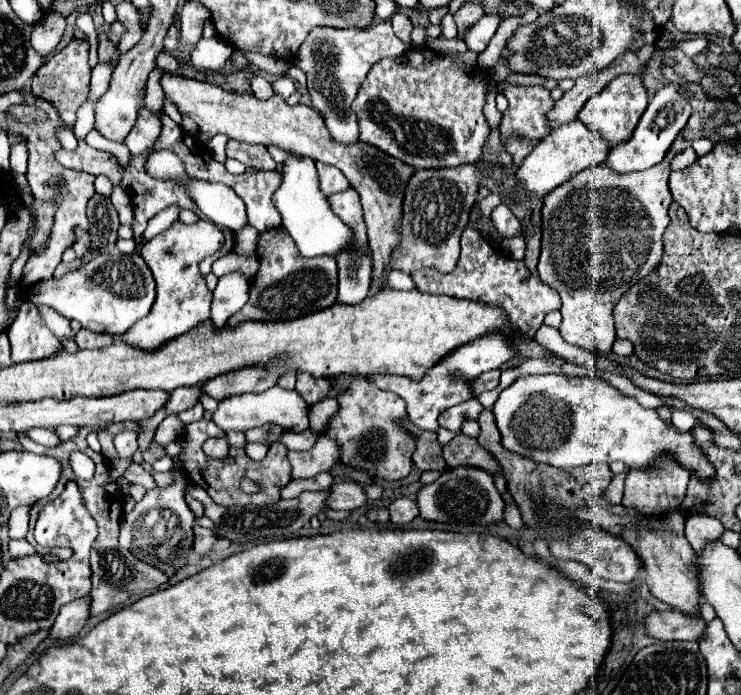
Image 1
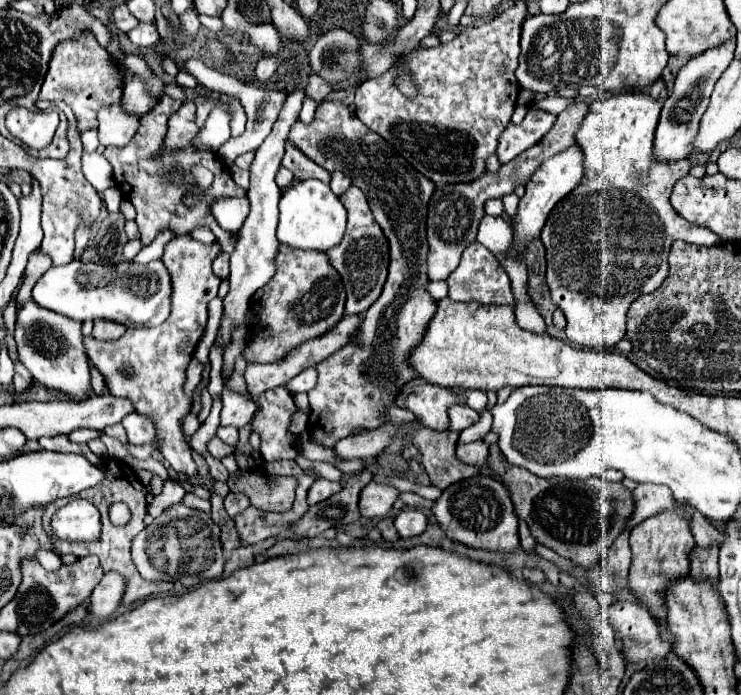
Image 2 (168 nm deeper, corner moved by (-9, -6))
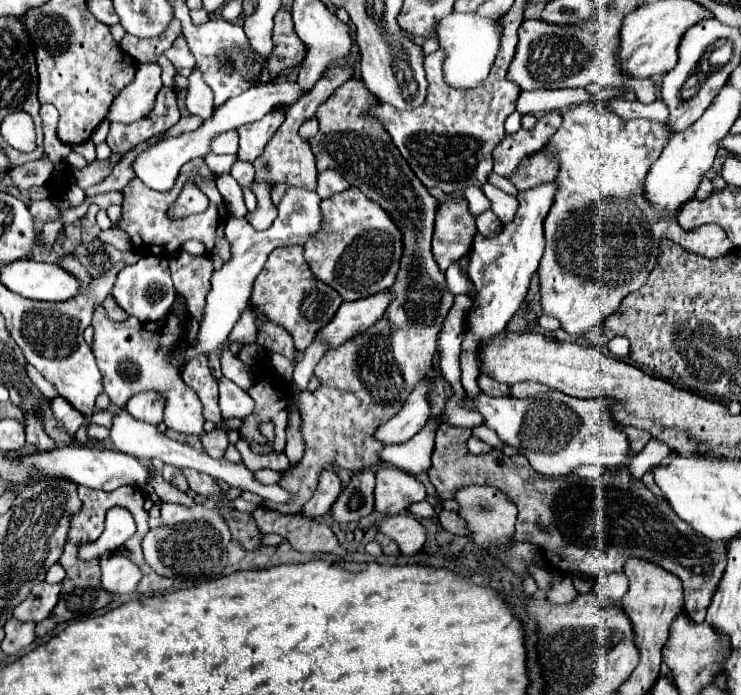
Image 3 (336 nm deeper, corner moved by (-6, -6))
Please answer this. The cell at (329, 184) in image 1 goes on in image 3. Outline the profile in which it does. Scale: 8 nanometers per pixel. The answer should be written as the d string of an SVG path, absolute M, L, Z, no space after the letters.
M333 170L319 174L317 194L319 194L321 198L329 198L329 196L333 196L333 194L337 194L337 192L347 190L347 188L349 188L349 182L347 182L341 174L337 174L337 172L333 172Z

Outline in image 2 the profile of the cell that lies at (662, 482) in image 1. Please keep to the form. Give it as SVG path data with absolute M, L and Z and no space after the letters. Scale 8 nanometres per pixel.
M678 504L678 510L652 516L652 518L644 520L642 524L634 526L634 530L630 534L632 564L630 564L628 588L650 610L650 614L662 624L662 630L666 628L666 608L664 608L666 590L672 582L688 576L688 566L690 566L688 554L694 548L694 536L684 518L686 510L688 510L688 506Z

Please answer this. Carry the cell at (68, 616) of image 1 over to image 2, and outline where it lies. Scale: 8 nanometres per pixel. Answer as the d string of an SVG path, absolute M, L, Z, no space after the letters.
M118 572L104 574L104 578L100 580L100 584L94 588L90 596L90 604L88 604L90 614L94 618L106 618L108 614L112 614L120 606L124 590L126 590L124 576L120 576Z

